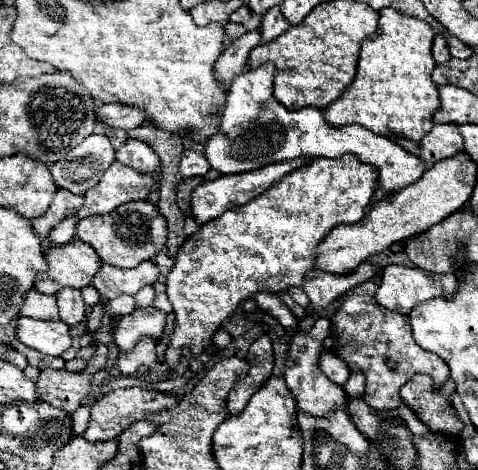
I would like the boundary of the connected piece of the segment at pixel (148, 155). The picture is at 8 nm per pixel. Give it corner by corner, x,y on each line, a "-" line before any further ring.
127,139
117,151
115,151
117,161
121,161
123,165
129,165
137,171
143,173
153,173
161,169
161,161
157,157
157,153
153,153
153,149
149,149
149,145
145,145
139,139

